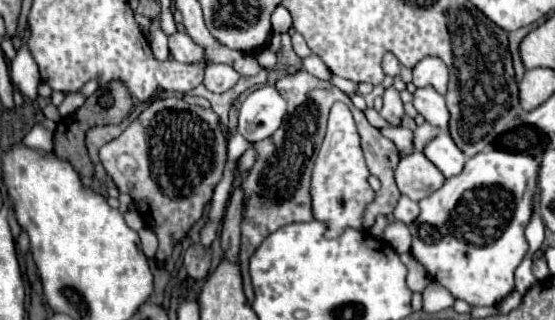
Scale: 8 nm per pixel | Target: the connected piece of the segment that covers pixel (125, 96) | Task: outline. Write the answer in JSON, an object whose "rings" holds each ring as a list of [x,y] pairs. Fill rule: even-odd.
{"rings":[[[119,79],[109,81],[105,85],[101,85],[87,101],[81,109],[77,109],[75,113],[71,113],[69,117],[63,117],[55,129],[55,153],[59,157],[69,159],[69,163],[79,171],[81,181],[85,185],[91,185],[93,179],[93,161],[87,155],[87,147],[85,147],[85,133],[95,127],[95,125],[107,125],[107,123],[121,123],[121,119],[133,109],[133,99],[131,93],[127,89],[127,85]]]}

